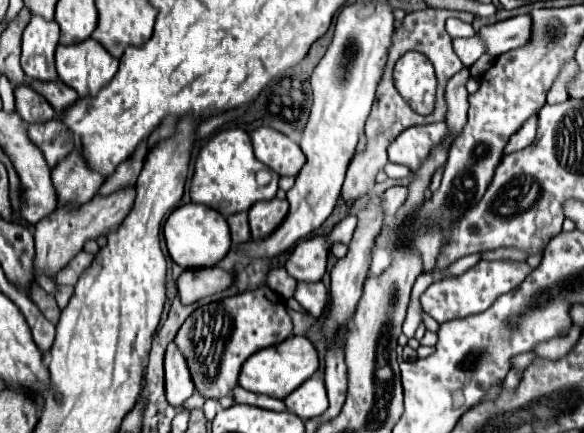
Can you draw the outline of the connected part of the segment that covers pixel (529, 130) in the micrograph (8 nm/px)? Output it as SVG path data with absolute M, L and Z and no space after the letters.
M534 115L534 117L530 117L530 119L518 129L518 133L508 141L508 145L506 145L506 155L508 155L508 153L514 153L514 151L518 151L518 149L528 147L528 145L532 143L532 139L536 137L536 129L538 129L538 117Z

